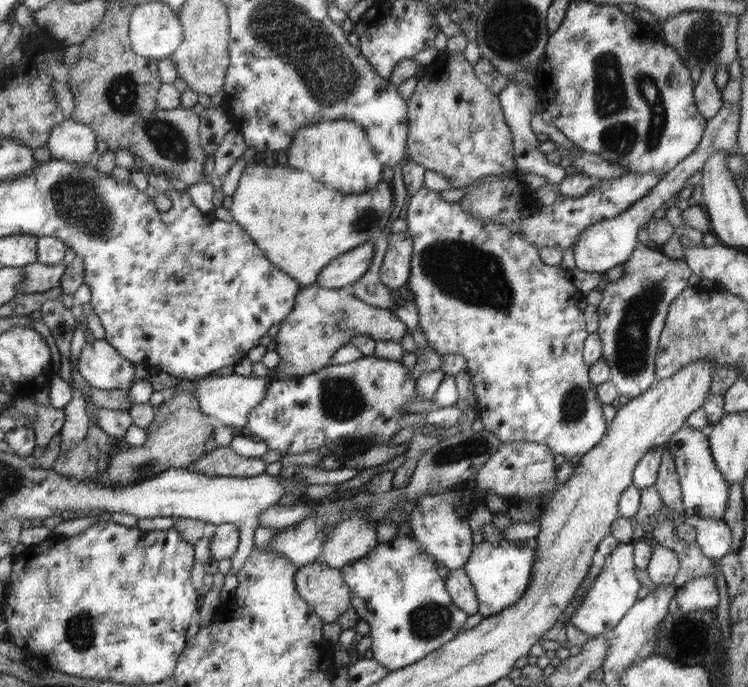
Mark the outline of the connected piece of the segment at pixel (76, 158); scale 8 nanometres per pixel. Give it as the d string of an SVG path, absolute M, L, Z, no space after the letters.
M66 118L48 136L47 147L51 157L68 163L88 164L96 158L97 141L95 129Z

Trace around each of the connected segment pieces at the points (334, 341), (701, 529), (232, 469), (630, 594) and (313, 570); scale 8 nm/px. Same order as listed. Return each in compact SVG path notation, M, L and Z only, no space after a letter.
M302 286L295 300L295 308L280 322L275 351L280 355L280 364L273 369L273 378L300 378L324 368L338 348L348 344L354 335L370 335L377 340L402 342L409 330L390 309L368 305L355 298L350 288L328 289L317 286Z
M686 516L684 523L690 524L696 530L695 542L707 558L716 562L732 552L732 530L723 519L703 520Z
M218 446L212 452L205 454L195 464L192 471L206 473L212 476L251 477L266 473L267 463L260 458L246 458L236 454L229 446Z
M632 542L619 543L618 548L606 557L602 572L587 589L569 619L576 629L589 636L609 634L638 602L638 590L640 590L641 582L636 576L634 548Z
M319 559L302 566L295 579L300 596L325 623L338 621L338 616L350 608L348 584L340 569L330 568Z

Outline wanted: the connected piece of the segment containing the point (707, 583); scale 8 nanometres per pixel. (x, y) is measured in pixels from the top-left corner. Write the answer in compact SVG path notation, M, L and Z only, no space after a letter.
M702 575L677 587L674 594L679 611L714 609L720 600L716 579L712 575Z

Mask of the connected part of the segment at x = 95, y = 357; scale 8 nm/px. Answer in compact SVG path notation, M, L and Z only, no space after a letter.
M105 338L86 342L78 354L77 369L90 386L100 390L126 390L132 386L134 363L126 360Z

